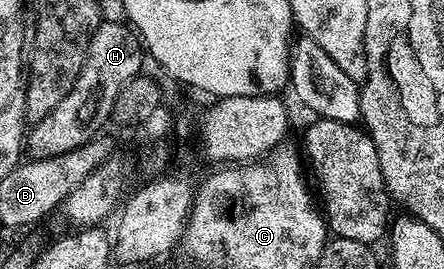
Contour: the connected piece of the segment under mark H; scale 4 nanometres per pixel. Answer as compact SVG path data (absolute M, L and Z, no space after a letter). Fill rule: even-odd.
M102 20L85 52L85 65L72 89L57 102L55 111L36 122L27 133L27 149L34 158L59 157L88 144L98 136L100 127L110 116L120 89L142 72L143 46L140 37L128 24Z

